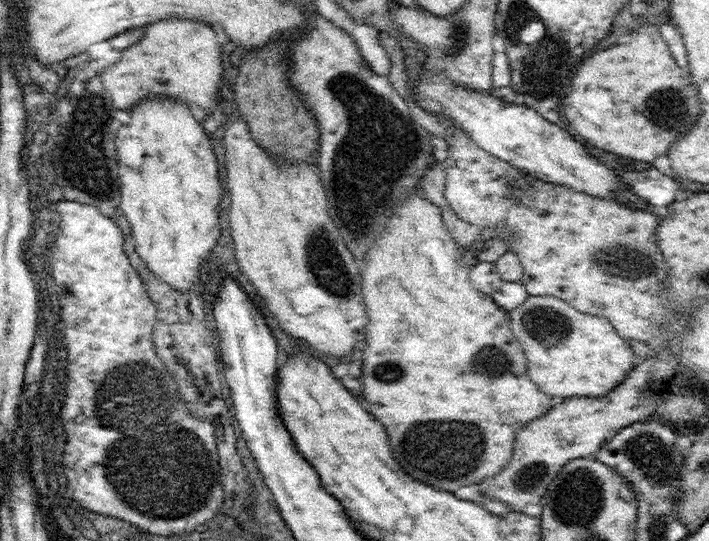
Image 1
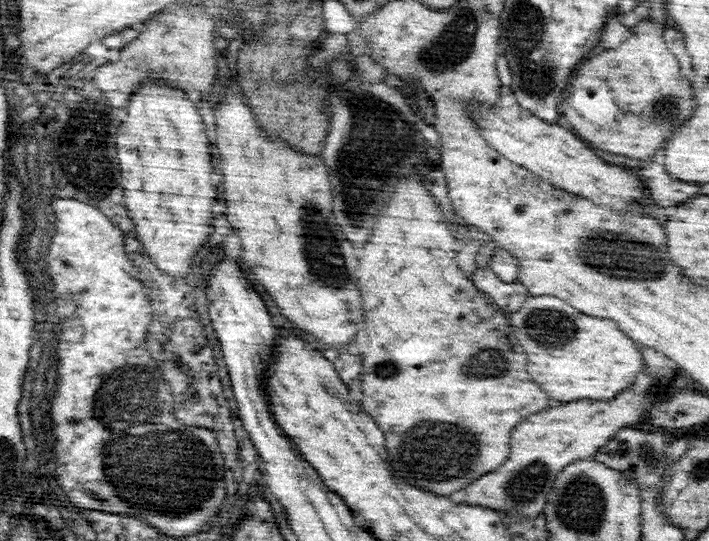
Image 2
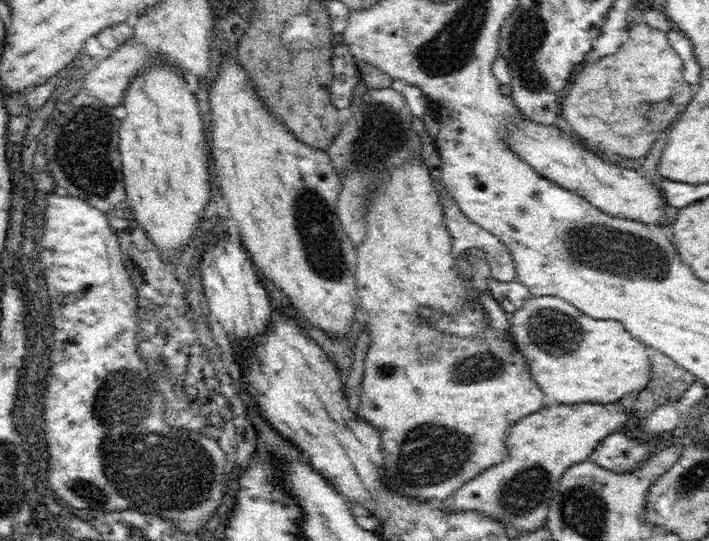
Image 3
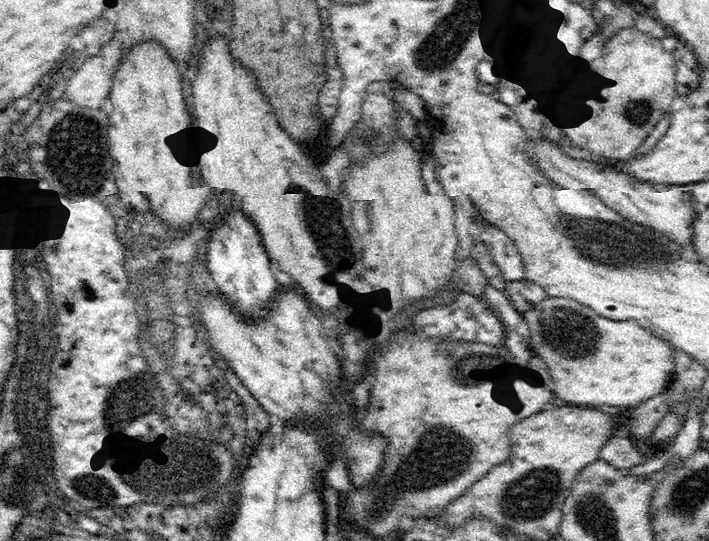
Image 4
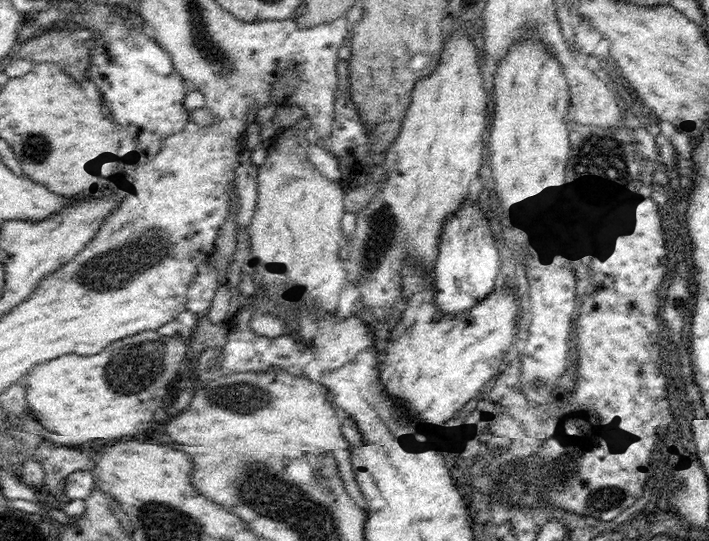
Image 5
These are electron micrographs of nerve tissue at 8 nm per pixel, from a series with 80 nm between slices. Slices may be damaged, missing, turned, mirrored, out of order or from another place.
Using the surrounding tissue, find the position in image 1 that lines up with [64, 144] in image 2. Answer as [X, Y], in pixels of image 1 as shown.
[64, 144]

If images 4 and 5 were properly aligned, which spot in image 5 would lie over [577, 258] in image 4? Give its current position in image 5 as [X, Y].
[126, 290]

